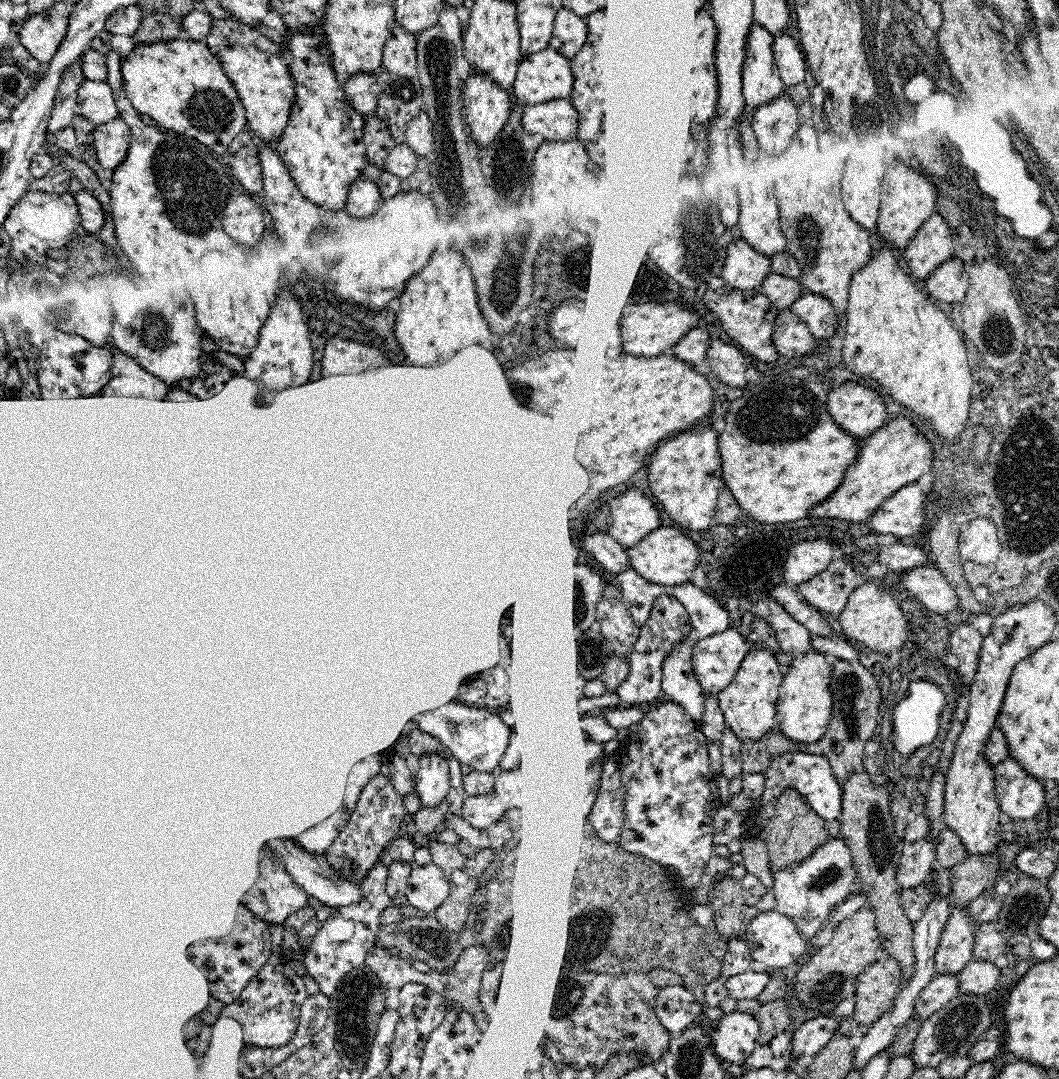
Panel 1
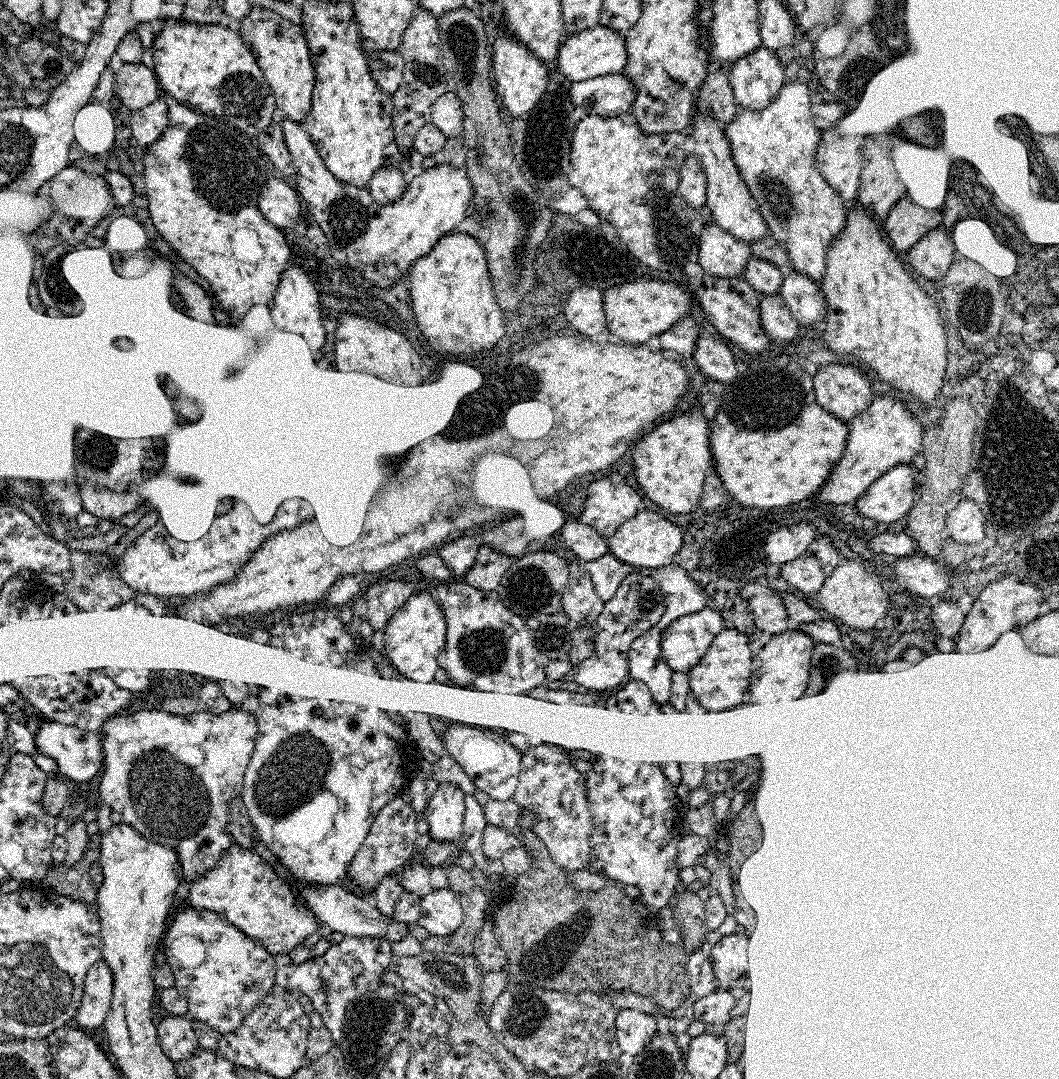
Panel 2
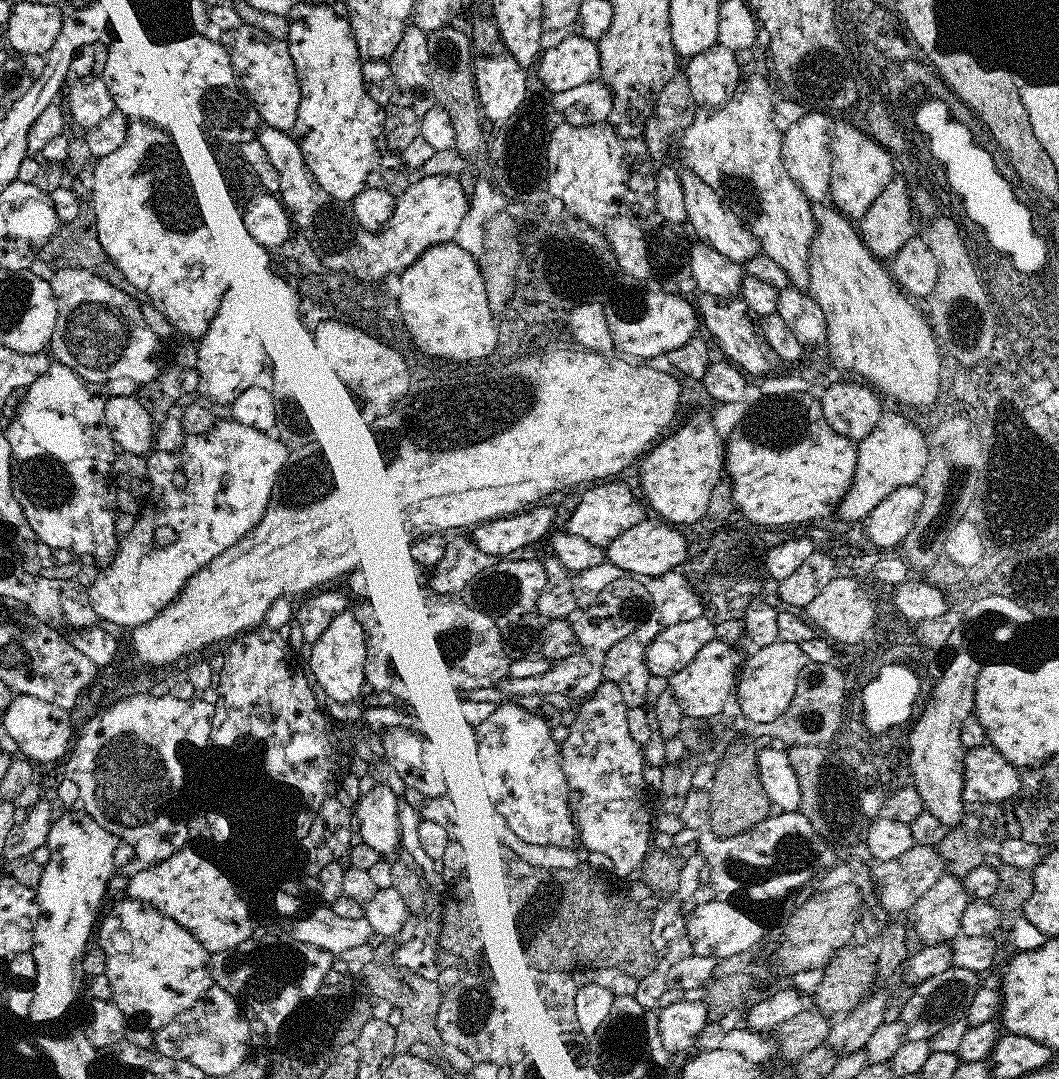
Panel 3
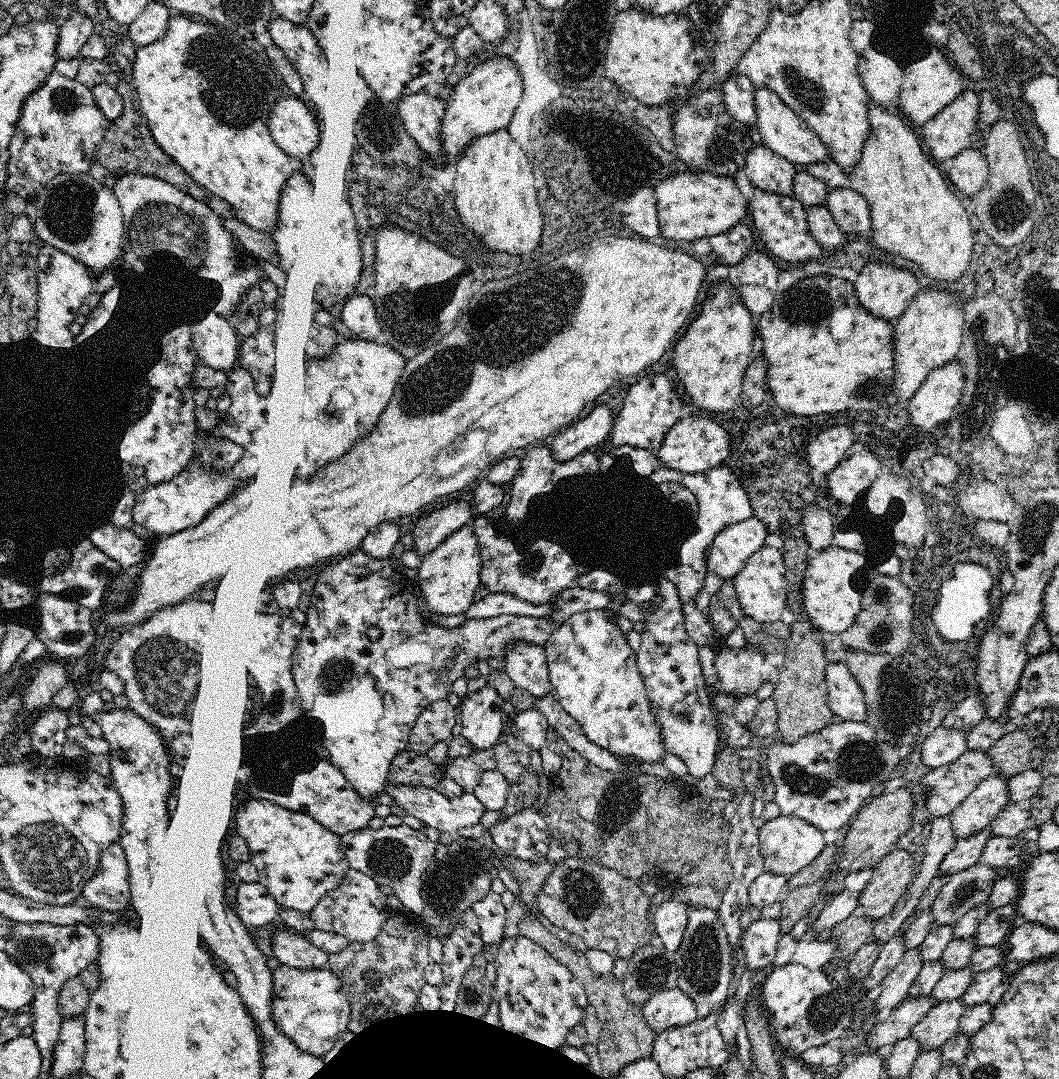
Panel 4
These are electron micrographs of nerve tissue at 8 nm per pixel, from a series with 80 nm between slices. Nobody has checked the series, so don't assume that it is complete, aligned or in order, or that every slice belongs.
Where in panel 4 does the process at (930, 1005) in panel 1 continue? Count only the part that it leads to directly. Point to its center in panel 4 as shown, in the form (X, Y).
(969, 850)

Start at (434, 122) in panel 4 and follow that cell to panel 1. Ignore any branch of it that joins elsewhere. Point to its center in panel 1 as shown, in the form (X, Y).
(364, 198)

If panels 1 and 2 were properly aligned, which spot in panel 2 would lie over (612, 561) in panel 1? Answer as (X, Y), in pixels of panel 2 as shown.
(584, 547)

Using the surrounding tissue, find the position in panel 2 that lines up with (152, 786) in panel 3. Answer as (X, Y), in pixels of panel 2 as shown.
(192, 801)

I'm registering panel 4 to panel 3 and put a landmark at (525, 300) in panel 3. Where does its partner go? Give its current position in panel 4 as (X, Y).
(574, 190)

